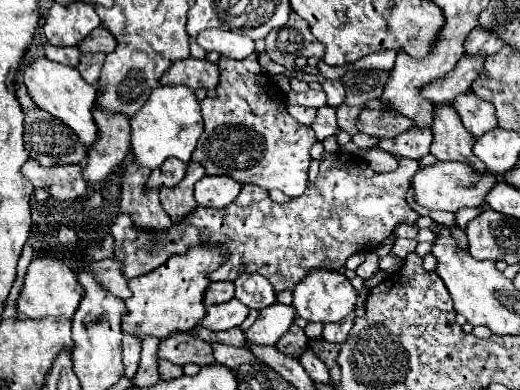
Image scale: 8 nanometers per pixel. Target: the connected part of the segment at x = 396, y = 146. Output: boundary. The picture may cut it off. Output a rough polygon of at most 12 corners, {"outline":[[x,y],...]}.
{"outline":[[410,128],[378,148],[420,160],[430,152],[432,130]]}

